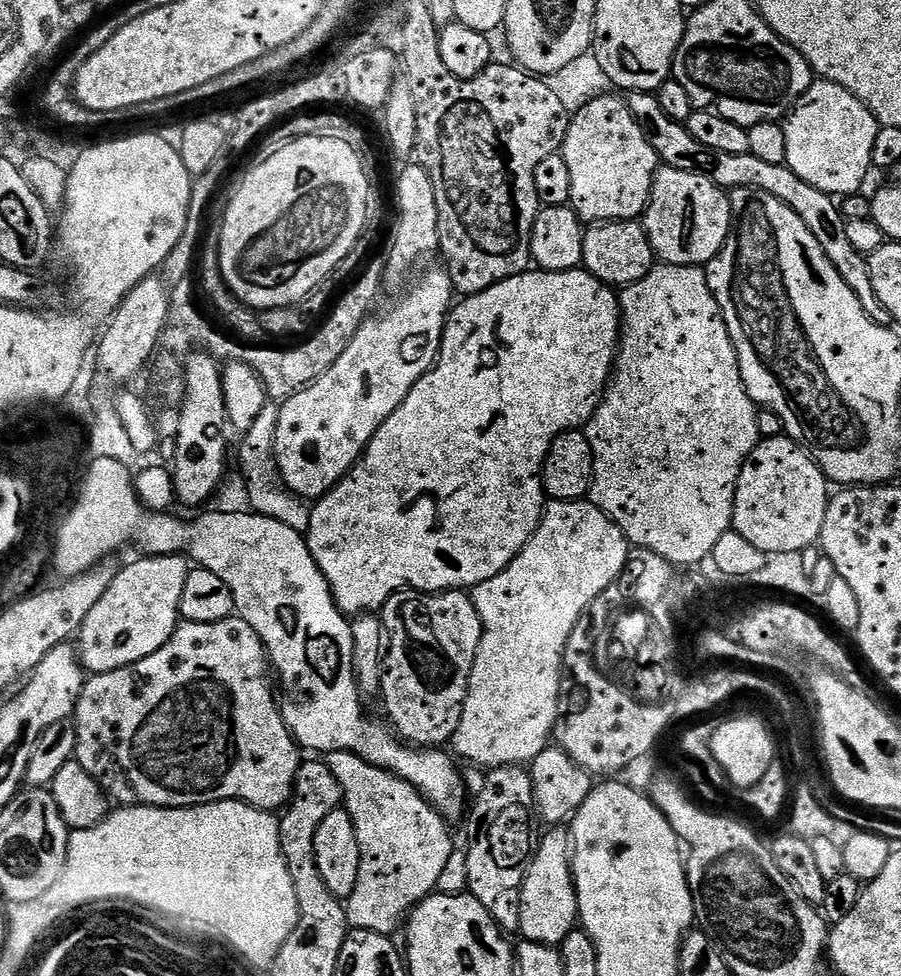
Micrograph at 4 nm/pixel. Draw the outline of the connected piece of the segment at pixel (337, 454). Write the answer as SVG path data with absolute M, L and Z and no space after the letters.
M447 268L430 269L420 284L414 285L389 312L364 321L350 346L346 346L342 358L338 358L326 374L283 401L277 424L275 457L282 483L290 492L305 502L315 502L355 466L382 422L402 406L406 394L410 394L412 387L436 365L444 324L454 304L452 296L454 289Z

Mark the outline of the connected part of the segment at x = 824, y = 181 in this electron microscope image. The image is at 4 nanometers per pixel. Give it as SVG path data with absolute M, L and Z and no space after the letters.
M823 78L813 79L804 97L786 117L787 166L802 182L818 186L827 196L857 195L868 172L873 171L874 142L880 127L875 114L850 90Z

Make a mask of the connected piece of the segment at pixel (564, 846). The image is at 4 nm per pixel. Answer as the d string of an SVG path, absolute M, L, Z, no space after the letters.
M552 826L536 845L536 855L524 876L519 935L526 940L557 946L577 927L580 911L576 883L572 877L572 838L564 826Z

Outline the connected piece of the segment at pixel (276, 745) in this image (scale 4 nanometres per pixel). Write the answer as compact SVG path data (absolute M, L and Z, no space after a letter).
M229 618L222 622L206 622L205 624L202 622L181 623L176 633L162 647L154 650L154 654L125 668L92 674L85 679L84 689L78 698L74 713L74 723L78 734L74 758L80 763L82 770L86 770L86 774L90 774L97 780L109 797L120 806L193 808L199 804L241 800L242 803L261 808L264 812L275 813L283 809L292 799L292 792L296 788L296 775L302 763L302 749L292 737L292 731L284 720L278 700L276 704L272 684L268 681L268 672L270 676L270 661L265 653L264 644L258 638L254 626L250 626L246 621Z

